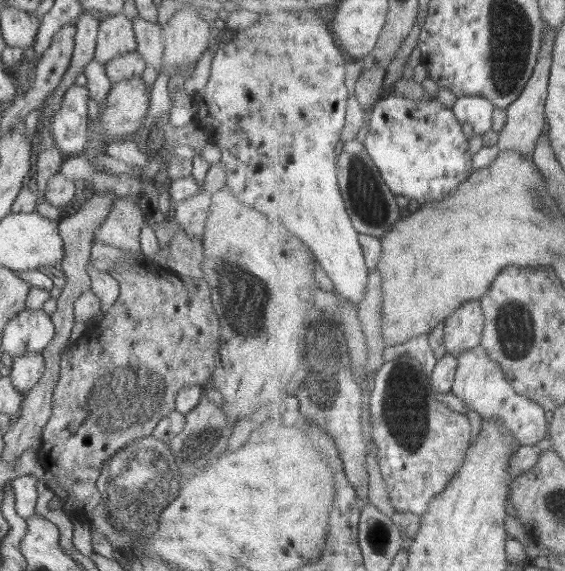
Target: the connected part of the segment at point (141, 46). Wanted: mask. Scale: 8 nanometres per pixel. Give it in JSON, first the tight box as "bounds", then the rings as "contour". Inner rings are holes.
{"bounds":[132,16,163,73],"contour":[[[141,16],[132,18],[135,37],[138,44],[138,52],[146,62],[146,66],[153,68],[159,73],[163,66],[163,48],[162,28],[155,23],[151,23],[141,18]]]}

